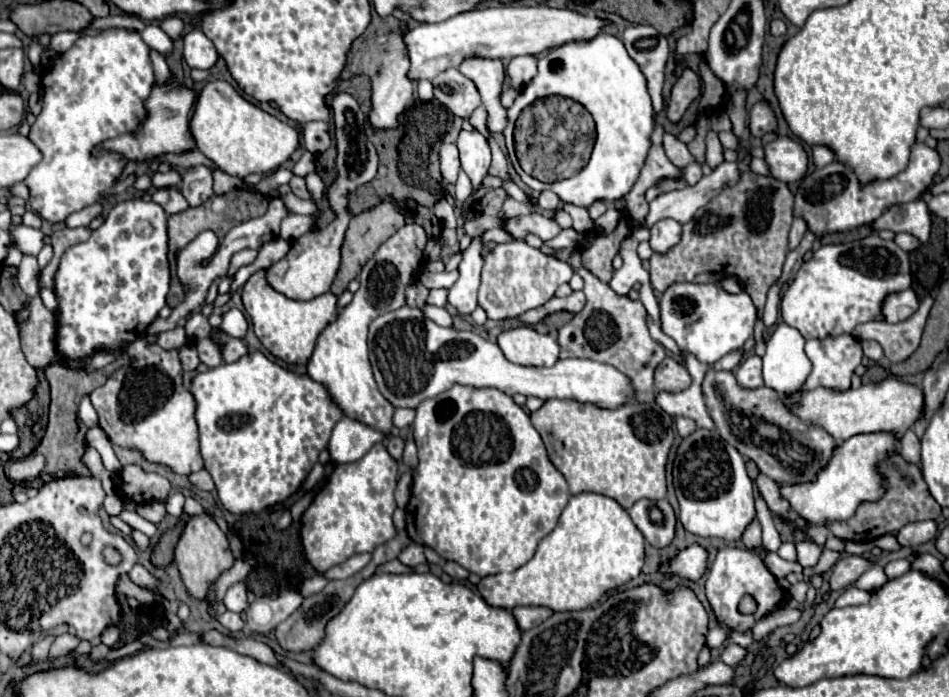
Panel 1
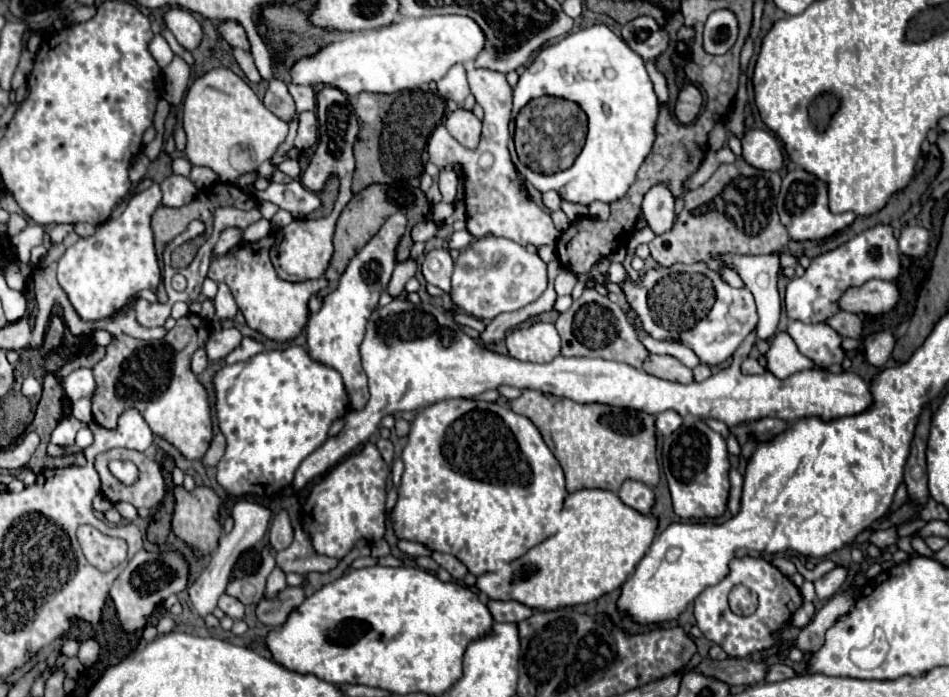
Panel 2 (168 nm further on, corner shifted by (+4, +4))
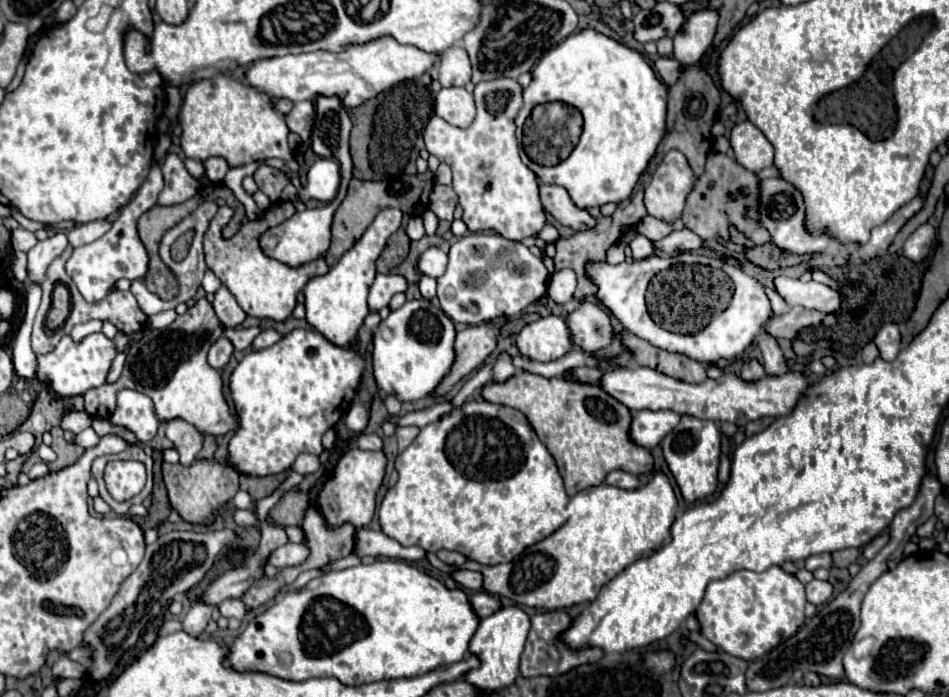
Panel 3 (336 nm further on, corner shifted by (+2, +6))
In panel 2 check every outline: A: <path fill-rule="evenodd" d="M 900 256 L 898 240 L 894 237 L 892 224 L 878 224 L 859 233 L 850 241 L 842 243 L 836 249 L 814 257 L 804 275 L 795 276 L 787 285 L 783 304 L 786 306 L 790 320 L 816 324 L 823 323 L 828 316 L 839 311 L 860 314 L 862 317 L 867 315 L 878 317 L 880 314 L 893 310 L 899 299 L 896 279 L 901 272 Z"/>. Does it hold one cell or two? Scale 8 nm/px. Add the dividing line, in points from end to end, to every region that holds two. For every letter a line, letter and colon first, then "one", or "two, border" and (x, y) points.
A: two, border (895, 282), (887, 279), (868, 278), (861, 283), (849, 286), (835, 301), (840, 310)

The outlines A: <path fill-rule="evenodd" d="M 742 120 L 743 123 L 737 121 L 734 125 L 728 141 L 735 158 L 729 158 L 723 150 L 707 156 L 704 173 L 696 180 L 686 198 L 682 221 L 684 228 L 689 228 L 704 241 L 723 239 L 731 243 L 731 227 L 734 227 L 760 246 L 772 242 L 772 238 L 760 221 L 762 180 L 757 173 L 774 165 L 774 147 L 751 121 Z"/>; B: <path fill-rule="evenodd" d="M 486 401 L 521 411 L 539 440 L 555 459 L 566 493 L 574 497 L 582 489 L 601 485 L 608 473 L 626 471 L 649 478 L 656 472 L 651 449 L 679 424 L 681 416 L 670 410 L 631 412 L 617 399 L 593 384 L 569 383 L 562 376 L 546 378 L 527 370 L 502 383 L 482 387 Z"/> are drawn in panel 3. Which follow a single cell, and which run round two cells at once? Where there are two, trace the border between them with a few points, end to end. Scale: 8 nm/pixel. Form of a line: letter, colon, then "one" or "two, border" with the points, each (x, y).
A: two, border (735, 157), (738, 162), (756, 174)
B: two, border (632, 412), (629, 435), (638, 444), (645, 446), (649, 450)

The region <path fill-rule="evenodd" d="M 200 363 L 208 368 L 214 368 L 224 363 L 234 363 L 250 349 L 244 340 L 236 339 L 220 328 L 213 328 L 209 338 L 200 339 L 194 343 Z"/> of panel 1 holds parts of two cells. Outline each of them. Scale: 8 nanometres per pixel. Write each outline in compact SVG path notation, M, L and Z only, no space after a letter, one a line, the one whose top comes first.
M213 328L209 338L219 344L224 363L234 363L250 351L244 340L231 337L220 328Z
M203 338L194 343L194 347L196 347L200 363L206 367L214 368L223 362L220 346L216 341L212 341L210 338Z

